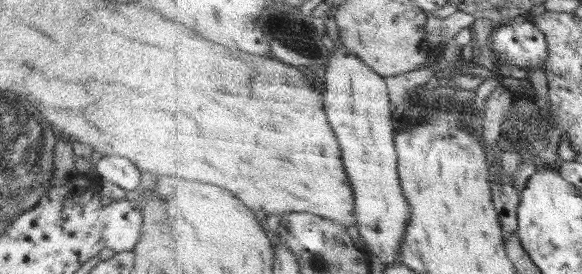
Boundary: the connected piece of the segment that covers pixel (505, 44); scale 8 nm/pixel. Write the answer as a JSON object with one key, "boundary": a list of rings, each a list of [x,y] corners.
{"boundary":[[[526,21],[520,24],[507,24],[494,31],[494,49],[501,57],[501,63],[511,63],[523,70],[545,69],[550,51],[546,33],[535,23]]]}

